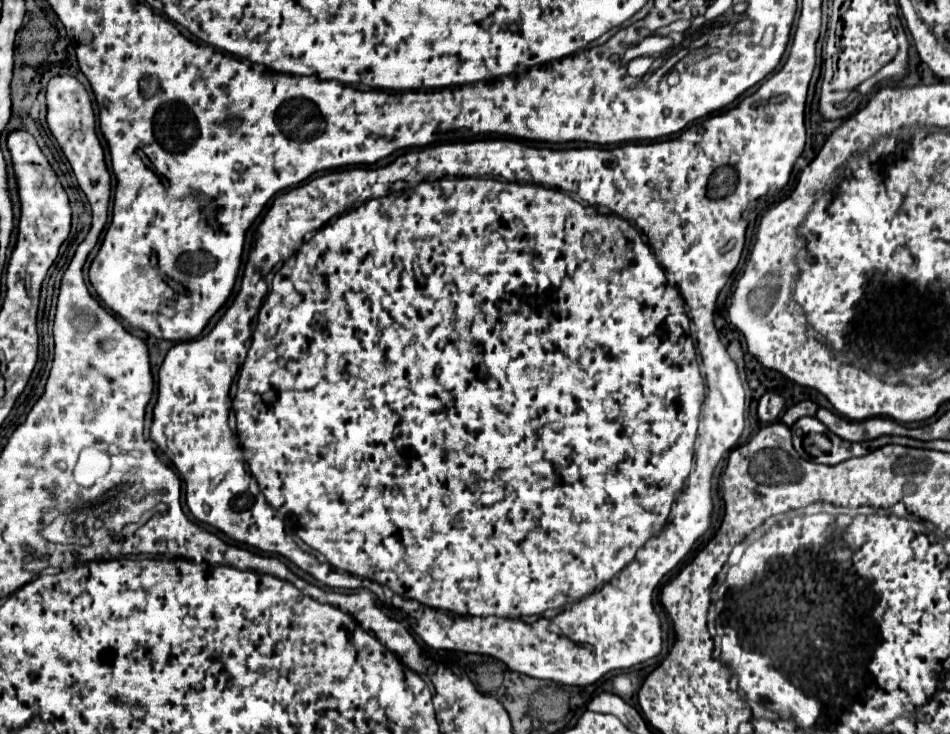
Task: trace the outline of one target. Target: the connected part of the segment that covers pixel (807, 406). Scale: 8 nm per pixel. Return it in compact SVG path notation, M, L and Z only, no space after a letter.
M802 400L802 402L790 406L790 408L784 412L782 422L784 422L786 426L792 426L792 424L794 424L798 418L802 418L802 416L816 416L816 410L818 410L818 404L816 404L816 402L812 402L812 400Z

